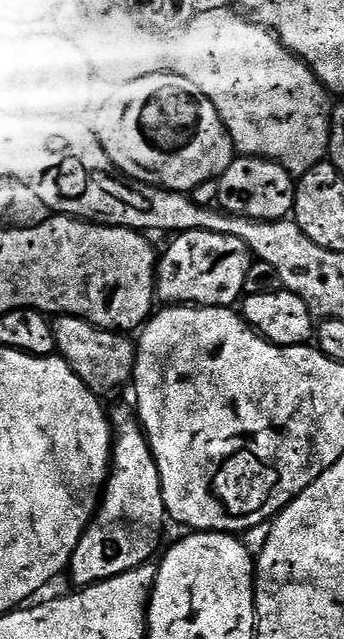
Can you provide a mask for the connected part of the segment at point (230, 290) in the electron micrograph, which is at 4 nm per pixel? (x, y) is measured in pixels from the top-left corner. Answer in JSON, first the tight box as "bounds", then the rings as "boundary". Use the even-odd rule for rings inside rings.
{"bounds":[155,231,255,307],"boundary":[[[183,231],[160,256],[155,295],[165,305],[228,307],[245,295],[247,269],[255,262],[249,246],[239,237],[214,231]]]}

